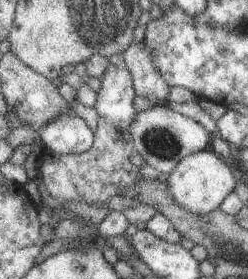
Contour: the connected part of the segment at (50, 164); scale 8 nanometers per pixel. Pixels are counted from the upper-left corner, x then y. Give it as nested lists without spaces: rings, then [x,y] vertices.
[[[123,52],[107,58],[104,73],[101,77],[100,89],[96,92],[96,102],[93,106],[97,113],[97,129],[93,133],[92,145],[81,154],[59,154],[43,150],[40,153],[40,168],[38,175],[49,194],[62,205],[66,201],[83,201],[87,204],[104,201],[114,194],[119,195],[119,189],[129,186],[134,180],[142,179],[138,167],[128,160],[134,152],[133,140],[130,137],[129,125],[136,113],[133,108],[133,79],[123,62]]]

